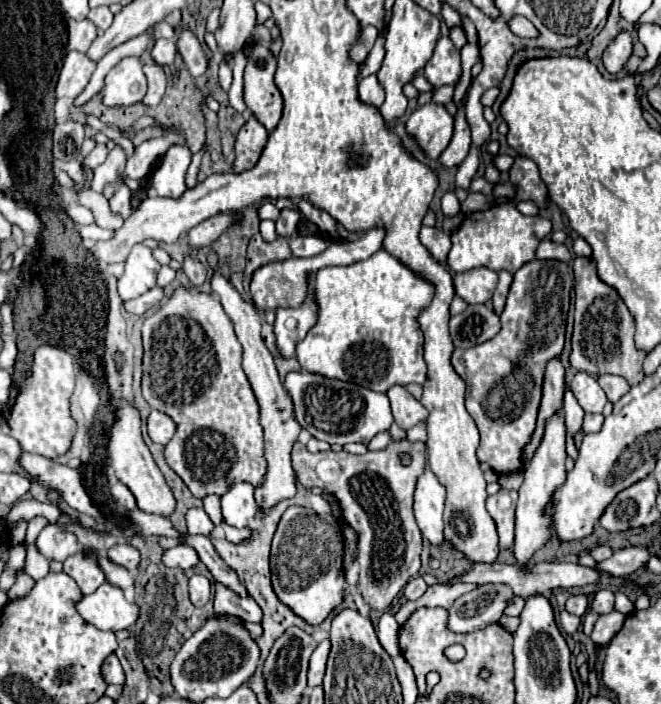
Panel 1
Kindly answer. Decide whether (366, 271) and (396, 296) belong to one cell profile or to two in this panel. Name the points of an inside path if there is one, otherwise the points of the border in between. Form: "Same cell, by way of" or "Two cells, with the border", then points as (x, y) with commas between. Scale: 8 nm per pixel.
Same cell, by way of (389, 271)

